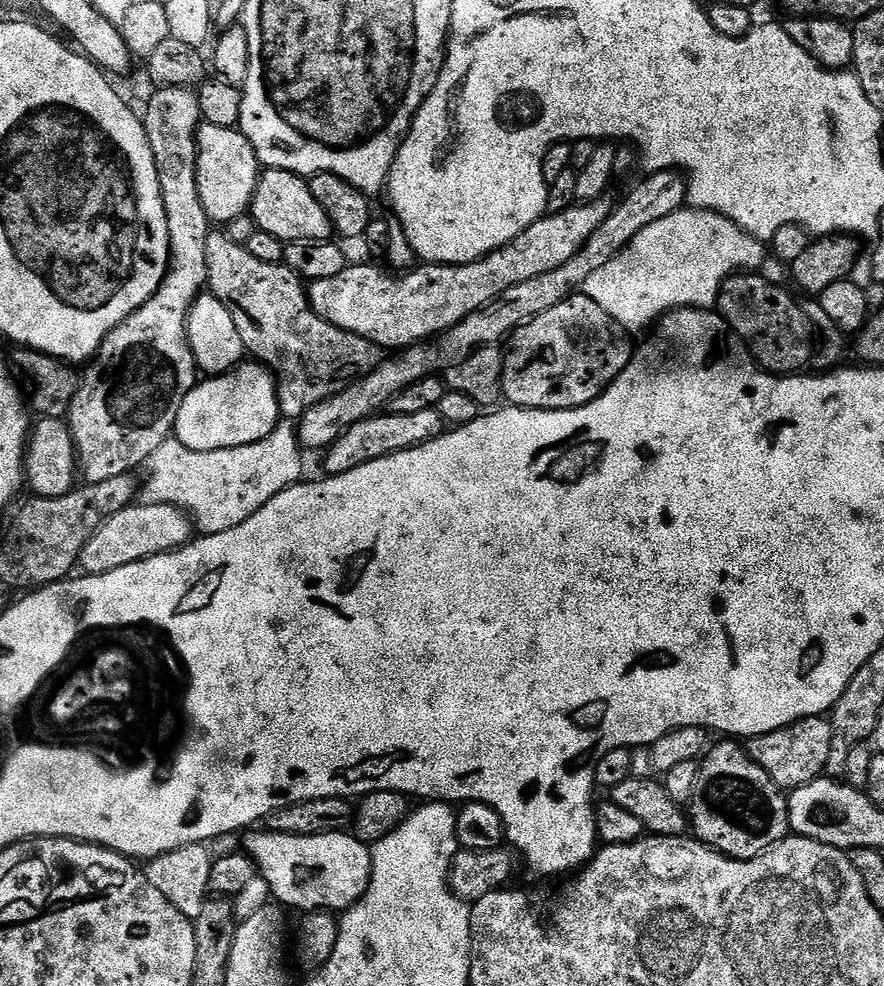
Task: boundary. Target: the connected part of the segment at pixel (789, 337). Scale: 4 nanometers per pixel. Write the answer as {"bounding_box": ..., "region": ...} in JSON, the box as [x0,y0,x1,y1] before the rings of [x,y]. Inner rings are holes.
{"bounding_box":[717,272,814,374],"region":[[[754,272],[733,274],[720,285],[717,313],[748,344],[759,367],[769,374],[796,374],[809,363],[814,329],[801,305]]]}

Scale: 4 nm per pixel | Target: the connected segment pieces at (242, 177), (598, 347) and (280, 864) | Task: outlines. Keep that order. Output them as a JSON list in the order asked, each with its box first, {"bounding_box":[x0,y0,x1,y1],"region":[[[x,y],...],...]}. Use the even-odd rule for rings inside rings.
[{"bounding_box":[194,128,258,225],"region":[[[236,128],[199,129],[194,155],[196,194],[213,225],[228,224],[249,211],[258,179],[258,161],[251,144]]]},{"bounding_box":[500,294,634,412],"region":[[[577,294],[563,300],[554,310],[546,310],[534,322],[517,328],[507,341],[500,383],[503,399],[517,408],[541,408],[547,412],[581,408],[594,402],[632,361],[634,344],[624,336],[625,329],[590,297]]]},{"bounding_box":[243,830,372,914],"region":[[[261,830],[253,831],[245,842],[243,851],[252,857],[259,876],[268,883],[269,893],[276,896],[288,908],[297,908],[300,914],[329,912],[343,914],[355,906],[366,894],[372,873],[372,849],[355,839],[347,831],[331,832],[318,836],[283,836],[280,833]]]}]

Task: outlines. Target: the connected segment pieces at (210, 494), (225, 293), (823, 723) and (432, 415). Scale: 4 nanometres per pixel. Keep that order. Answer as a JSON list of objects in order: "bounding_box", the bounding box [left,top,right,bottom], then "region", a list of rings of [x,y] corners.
[{"bounding_box":[138,422,304,536],"region":[[[281,422],[270,434],[266,434],[266,438],[258,442],[209,452],[190,450],[182,446],[180,440],[170,438],[162,442],[162,446],[158,446],[158,450],[154,450],[154,454],[148,459],[148,477],[143,477],[138,493],[139,499],[146,504],[169,504],[179,508],[192,521],[195,531],[206,536],[234,530],[234,526],[242,526],[246,518],[258,514],[258,510],[262,510],[262,506],[266,506],[270,498],[282,494],[282,490],[286,490],[292,484],[301,483],[304,460],[300,457],[302,449],[300,440],[296,437],[296,429],[295,423]]]},{"bounding_box":[206,235,374,421],"region":[[[209,235],[208,249],[206,250],[206,266],[208,267],[208,282],[206,285],[207,291],[211,293],[215,299],[222,302],[222,306],[226,306],[230,310],[230,314],[234,318],[234,326],[238,330],[238,334],[242,338],[244,347],[249,357],[252,357],[263,364],[272,374],[273,380],[276,382],[276,397],[280,403],[280,415],[287,418],[289,421],[299,421],[300,417],[304,416],[308,410],[323,400],[329,400],[332,396],[337,396],[342,390],[346,390],[360,377],[365,376],[367,372],[371,372],[374,367],[374,359],[372,360],[372,352],[374,346],[369,340],[363,340],[358,334],[350,334],[346,330],[342,330],[338,326],[334,326],[330,322],[326,322],[322,318],[318,318],[316,311],[309,306],[308,297],[306,295],[305,285],[300,277],[295,276],[290,269],[284,267],[283,263],[267,264],[251,256],[248,253],[247,247],[243,243],[235,244],[232,240],[227,240],[224,236]]]},{"bounding_box":[746,717,832,790],"region":[[[825,717],[799,720],[770,734],[751,737],[746,744],[746,753],[754,764],[766,772],[781,790],[806,786],[817,779],[826,769],[831,750],[832,726]]]},{"bounding_box":[324,408,445,476],"region":[[[435,408],[418,410],[418,414],[398,414],[388,410],[383,414],[373,414],[367,420],[358,422],[344,431],[331,448],[327,449],[324,460],[325,473],[328,476],[346,474],[350,470],[358,470],[358,466],[366,466],[366,462],[374,462],[383,456],[389,456],[402,450],[410,450],[419,444],[438,438],[445,431],[444,419],[436,413]]]}]

